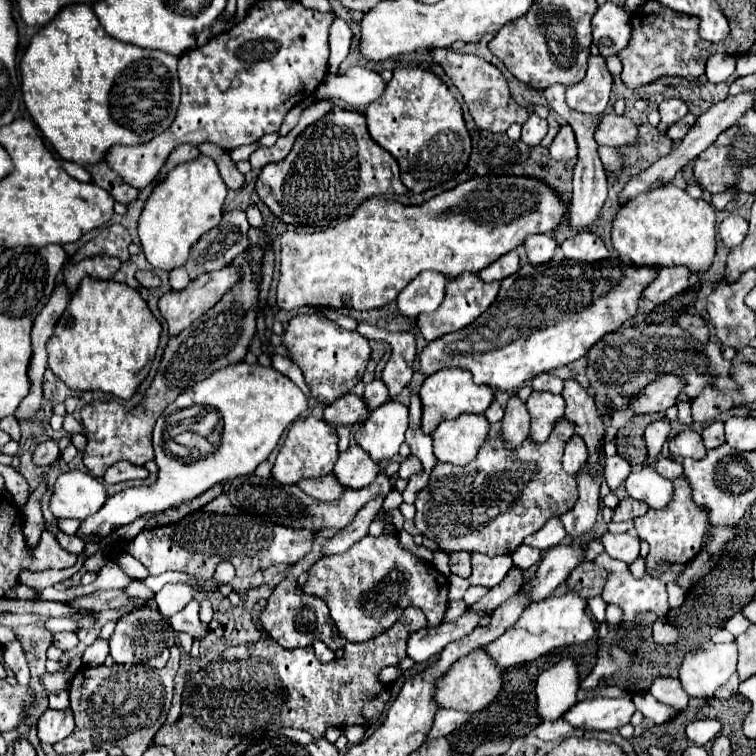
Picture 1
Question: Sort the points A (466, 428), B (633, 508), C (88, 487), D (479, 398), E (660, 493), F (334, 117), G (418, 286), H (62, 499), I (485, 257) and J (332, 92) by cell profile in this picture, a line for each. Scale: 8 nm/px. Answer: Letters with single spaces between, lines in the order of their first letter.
A
B
C H
D
E
F
G
I
J

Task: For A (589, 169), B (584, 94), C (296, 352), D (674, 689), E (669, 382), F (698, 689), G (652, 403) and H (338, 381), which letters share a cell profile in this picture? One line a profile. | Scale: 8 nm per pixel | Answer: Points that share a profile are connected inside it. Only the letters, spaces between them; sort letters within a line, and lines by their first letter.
A
B
C H
D
E G
F

